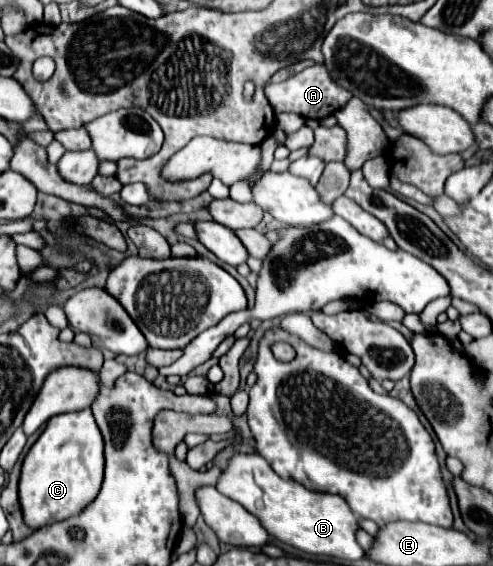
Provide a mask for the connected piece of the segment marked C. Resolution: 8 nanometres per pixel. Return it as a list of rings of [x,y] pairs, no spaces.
[[[89,409],[77,413],[63,413],[49,419],[45,431],[29,449],[21,479],[19,501],[25,523],[31,529],[39,529],[47,523],[77,515],[99,493],[103,481],[103,439],[97,431],[97,423]]]

